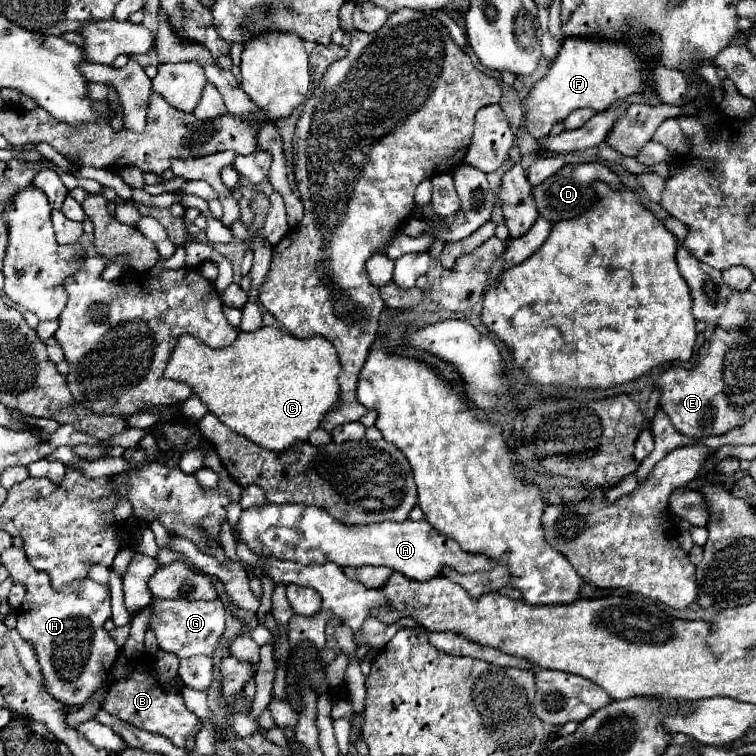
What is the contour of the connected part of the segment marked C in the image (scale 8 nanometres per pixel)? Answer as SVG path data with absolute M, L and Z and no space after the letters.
M262 327L254 333L240 331L238 339L224 349L212 349L190 335L182 335L174 345L164 377L186 383L192 389L192 395L200 397L208 411L222 419L230 429L266 449L284 451L292 441L306 441L308 435L320 427L324 415L338 403L338 373L340 363L336 351L326 339L296 339L276 327Z

